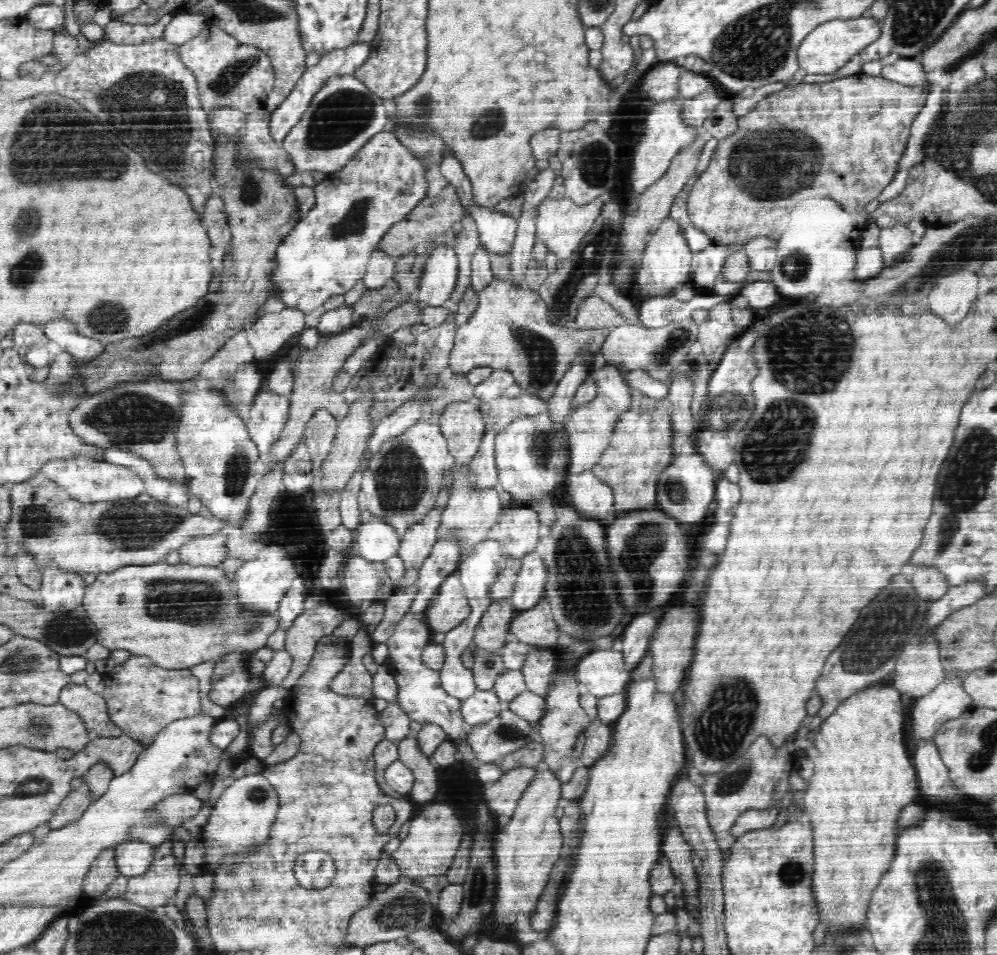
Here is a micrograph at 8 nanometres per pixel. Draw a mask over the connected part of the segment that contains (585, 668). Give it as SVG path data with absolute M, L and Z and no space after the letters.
M596 650L579 662L576 677L583 690L597 697L610 696L626 690L632 682L631 670L626 668L623 652Z

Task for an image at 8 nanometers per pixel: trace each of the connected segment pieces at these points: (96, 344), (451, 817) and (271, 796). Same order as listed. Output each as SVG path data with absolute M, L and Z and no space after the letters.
M54 317L44 324L45 335L56 342L62 352L68 352L76 361L88 361L104 352L104 345L94 337L84 336L78 325L66 317Z
M438 799L418 808L413 816L407 836L401 840L392 856L401 875L408 876L411 881L427 878L426 876L446 875L452 864L452 856L456 856L462 842L462 820L456 816L452 806L440 804Z
M246 774L236 778L224 789L214 805L211 806L210 818L204 827L204 846L206 846L206 860L218 862L226 856L232 856L240 850L254 848L252 852L260 850L258 844L270 842L270 830L275 824L276 813L279 810L279 796L270 781L263 775Z

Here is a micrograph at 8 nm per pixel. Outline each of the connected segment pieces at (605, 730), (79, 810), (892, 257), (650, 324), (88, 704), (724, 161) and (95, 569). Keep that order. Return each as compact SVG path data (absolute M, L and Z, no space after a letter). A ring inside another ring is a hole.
M593 719L585 730L585 746L581 756L581 763L585 767L592 766L604 752L610 748L610 740L613 740L613 729L610 724L604 724L601 720Z
M82 782L81 787L70 791L70 794L62 800L58 810L48 821L51 830L57 831L59 828L78 820L90 806L92 799L88 786L85 782Z
M898 222L893 227L880 230L879 247L886 267L898 265L905 260L911 248L915 245L912 231L906 224Z
M673 293L668 296L648 298L639 303L639 319L646 328L659 328L678 320L691 318L692 312L700 308L696 302L686 302L676 299Z
M86 684L66 685L60 692L59 703L73 710L84 721L92 741L123 734L123 729L108 716L105 698L100 693L90 691Z
M862 72L856 75L840 77L838 80L832 80L820 84L796 84L788 87L784 87L780 91L776 91L768 98L764 98L754 112L742 116L738 120L738 132L732 134L732 136L725 137L719 140L718 148L712 161L709 163L708 168L698 175L697 182L693 185L687 198L687 211L691 223L696 227L706 232L710 237L710 240L718 246L726 246L726 244L744 244L756 236L770 236L774 240L778 240L784 232L784 228L778 228L774 224L778 224L782 220L782 204L786 204L786 196L794 194L796 190L800 190L806 182L806 186L812 186L814 192L812 196L804 196L804 200L812 200L812 198L830 198L840 205L843 205L844 209L851 212L857 210L865 210L871 208L876 201L876 198L884 191L884 188L892 182L894 174L896 174L896 168L898 168L898 162L901 161L902 156L907 148L907 140L910 135L910 126L912 121L916 119L916 116L922 110L924 102L926 102L926 96L928 96L930 88L928 85L922 86L908 86L894 82L893 80L885 79L882 76L868 76ZM756 198L780 198L778 202L768 202L768 200L756 200Z
M44 473L11 487L11 518L7 522L8 556L18 550L29 552L40 571L51 560L60 570L86 574L108 573L128 565L165 561L169 552L184 546L196 536L229 530L228 519L179 512L148 492L118 502L83 503L64 494L64 488Z

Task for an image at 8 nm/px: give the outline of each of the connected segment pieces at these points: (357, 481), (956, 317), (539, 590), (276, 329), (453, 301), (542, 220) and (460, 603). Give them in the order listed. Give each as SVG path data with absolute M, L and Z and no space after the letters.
M365 454L360 460L358 470L352 474L352 478L348 480L346 488L340 492L341 499L339 502L341 525L348 530L356 531L358 526L364 520L366 514L360 509L358 504L358 494L363 484L361 462L365 459Z
M958 272L942 276L934 282L928 304L946 324L960 324L978 296L978 276L974 272Z
M530 552L522 558L522 570L517 574L512 598L512 605L516 613L526 609L532 609L544 596L544 584L546 584L546 566L544 560Z
M297 308L268 313L251 324L246 334L258 363L269 360L306 326L306 313Z
M466 209L464 217L460 221L456 242L453 245L459 261L458 280L454 292L450 295L449 300L444 303L444 307L451 311L456 311L458 303L464 296L464 290L471 286L471 261L480 246L479 233L474 226L475 221L471 219L470 213Z
M562 197L556 199L544 199L537 206L536 232L535 238L540 238L544 242L544 246L548 252L558 257L559 262L565 259L570 259L574 250L578 248L583 237L591 229L596 218L603 210L603 202L600 199L589 201L588 204L576 204L572 199Z
M458 570L445 577L425 614L433 634L448 633L468 619L471 609Z

